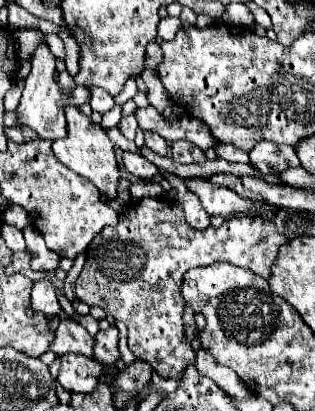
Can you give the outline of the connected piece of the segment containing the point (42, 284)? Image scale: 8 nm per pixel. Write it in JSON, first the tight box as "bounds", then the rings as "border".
{"bounds":[32,279,62,317],"border":[[[42,279],[42,281],[34,283],[34,287],[32,287],[32,307],[36,311],[42,311],[48,317],[58,315],[62,311],[60,303],[58,303],[56,287],[50,279]]]}

